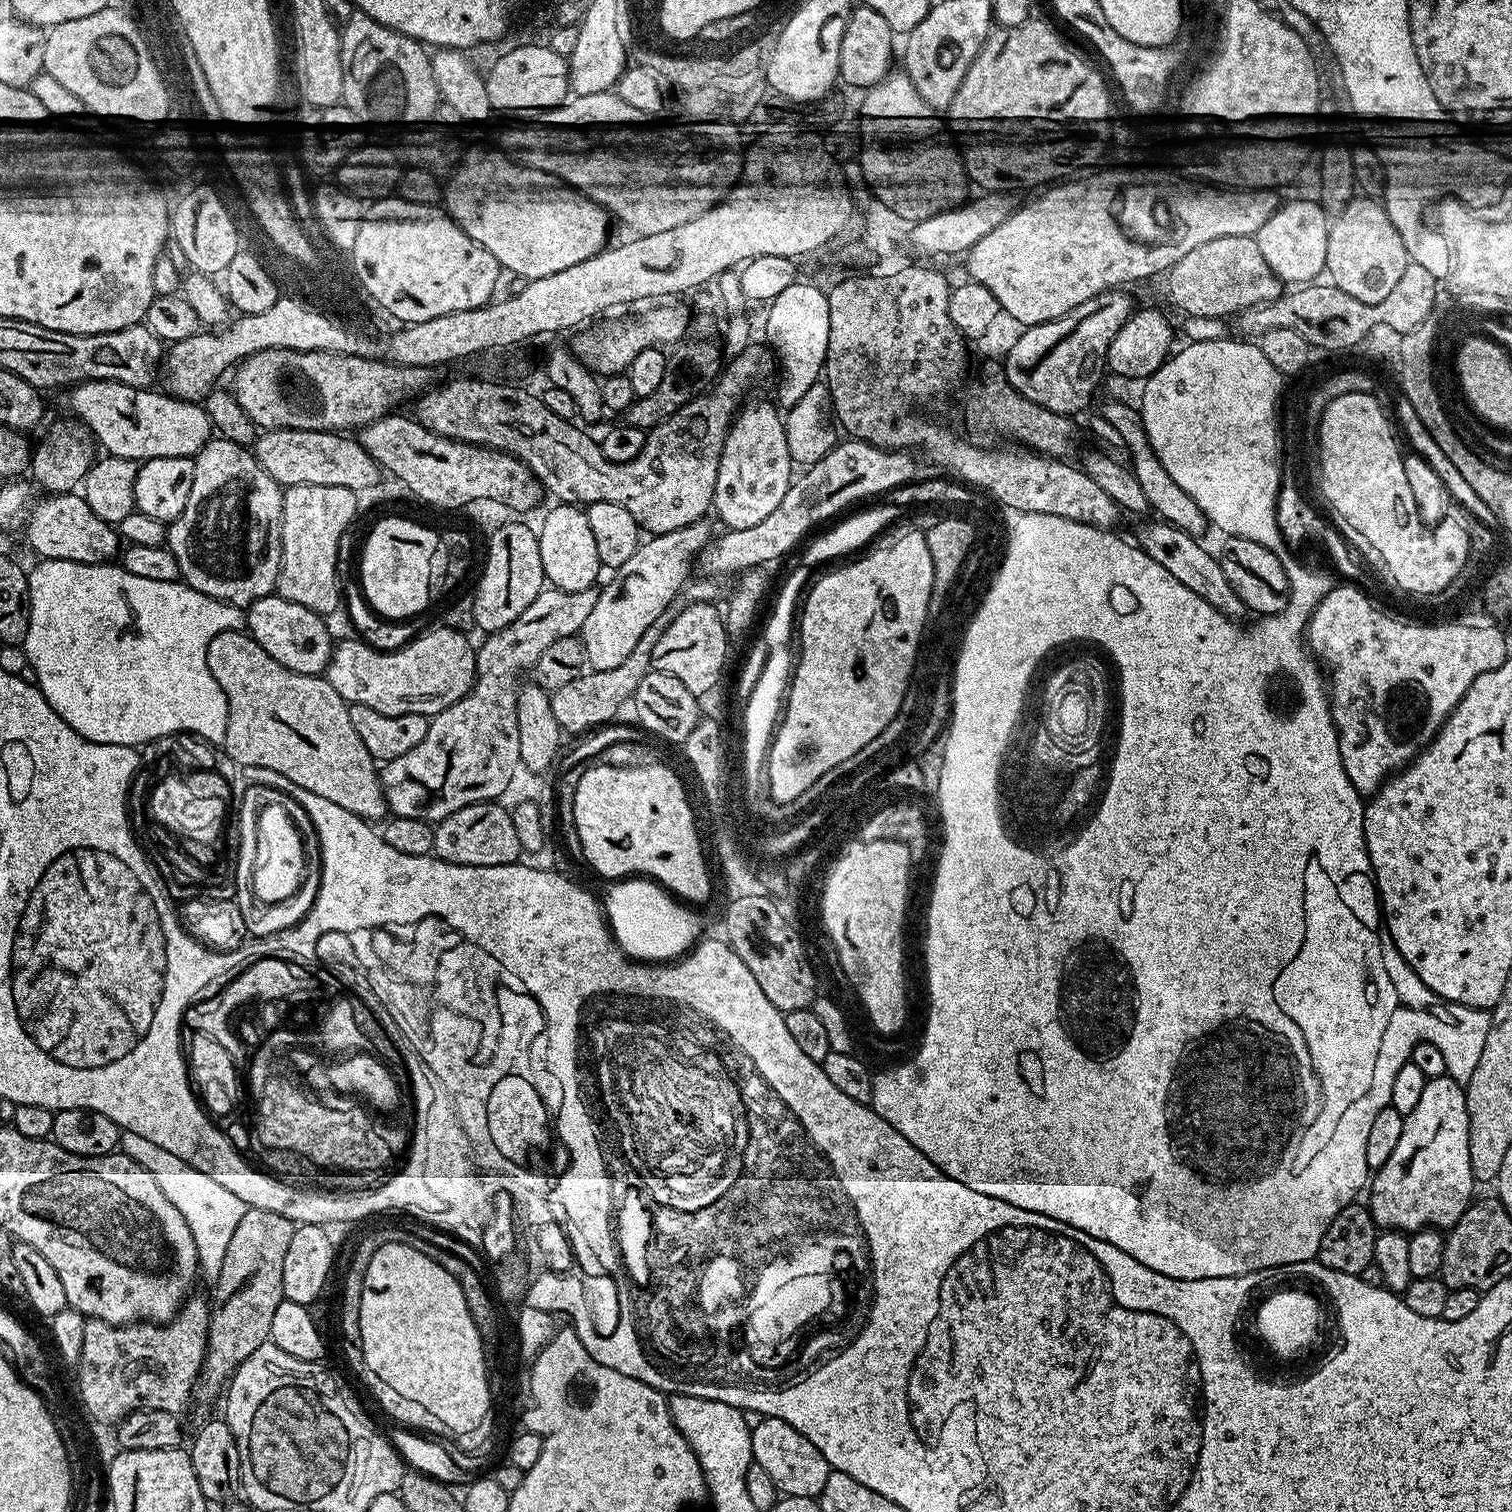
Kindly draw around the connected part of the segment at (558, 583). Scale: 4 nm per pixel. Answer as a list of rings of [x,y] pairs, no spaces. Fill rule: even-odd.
[[[563,502],[555,505],[544,516],[538,527],[540,557],[544,579],[551,587],[560,588],[563,592],[586,590],[597,582],[596,575],[602,572],[598,558],[598,546],[594,546],[594,534],[590,530],[588,513],[583,507]]]

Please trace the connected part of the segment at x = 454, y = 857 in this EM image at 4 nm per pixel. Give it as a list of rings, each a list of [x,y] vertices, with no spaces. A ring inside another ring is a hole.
[[[481,802],[454,810],[445,820],[435,825],[432,834],[434,850],[446,850],[446,860],[451,864],[470,866],[502,866],[515,864],[521,859],[522,849],[518,830],[514,830],[512,813],[500,802]]]

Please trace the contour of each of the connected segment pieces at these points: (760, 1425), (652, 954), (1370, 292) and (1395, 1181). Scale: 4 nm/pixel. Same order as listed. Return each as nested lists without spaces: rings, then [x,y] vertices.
[[[766,1416],[755,1421],[752,1428],[752,1459],[762,1466],[762,1470],[766,1470],[766,1474],[770,1474],[770,1482],[774,1482],[777,1493],[798,1498],[819,1497],[830,1471],[818,1446],[794,1430],[790,1422],[782,1422],[782,1418],[777,1416]]]
[[[662,879],[657,880],[656,886],[668,896],[606,892],[606,915],[612,935],[629,956],[645,962],[672,962],[683,957],[701,939],[706,908],[685,891],[673,892]]]
[[[1367,194],[1353,195],[1329,223],[1324,263],[1327,279],[1346,290],[1350,298],[1358,298],[1358,302],[1382,302],[1398,278],[1402,278],[1402,270],[1409,262],[1406,246],[1379,199]]]
[[[1447,1074],[1425,1083],[1422,1098],[1418,1098],[1418,1106],[1414,1106],[1414,1110],[1410,1110],[1410,1114],[1404,1117],[1402,1138],[1398,1138],[1398,1146],[1394,1146],[1390,1158],[1386,1158],[1383,1166],[1375,1169],[1370,1180],[1370,1213],[1377,1229],[1405,1234],[1416,1234],[1429,1226],[1436,1230],[1448,1230],[1463,1218],[1464,1211],[1473,1203],[1474,1181],[1470,1166],[1468,1111],[1464,1094],[1465,1089],[1455,1084]]]

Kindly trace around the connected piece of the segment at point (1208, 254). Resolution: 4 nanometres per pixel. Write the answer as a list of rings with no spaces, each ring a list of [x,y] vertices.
[[[1227,236],[1214,238],[1214,242],[1202,242],[1202,246],[1194,246],[1190,254],[1182,254],[1178,262],[1166,273],[1168,279],[1168,296],[1185,312],[1185,317],[1217,316],[1232,318],[1245,312],[1248,308],[1256,308],[1259,304],[1269,304],[1282,295],[1282,281],[1270,270],[1266,258],[1262,258],[1262,250],[1258,250],[1258,242],[1250,236]]]

